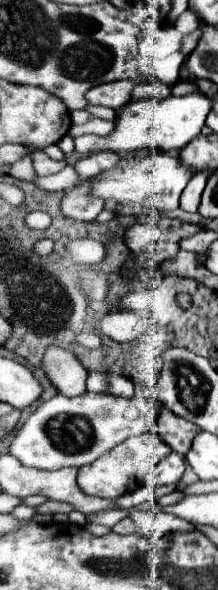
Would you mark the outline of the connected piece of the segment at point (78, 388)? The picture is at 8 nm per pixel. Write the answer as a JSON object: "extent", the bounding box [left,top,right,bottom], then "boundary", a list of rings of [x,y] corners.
{"extent":[43,348,89,396],"boundary":[[[49,348],[43,356],[43,370],[65,396],[81,396],[87,390],[85,382],[89,372],[67,350]]]}

